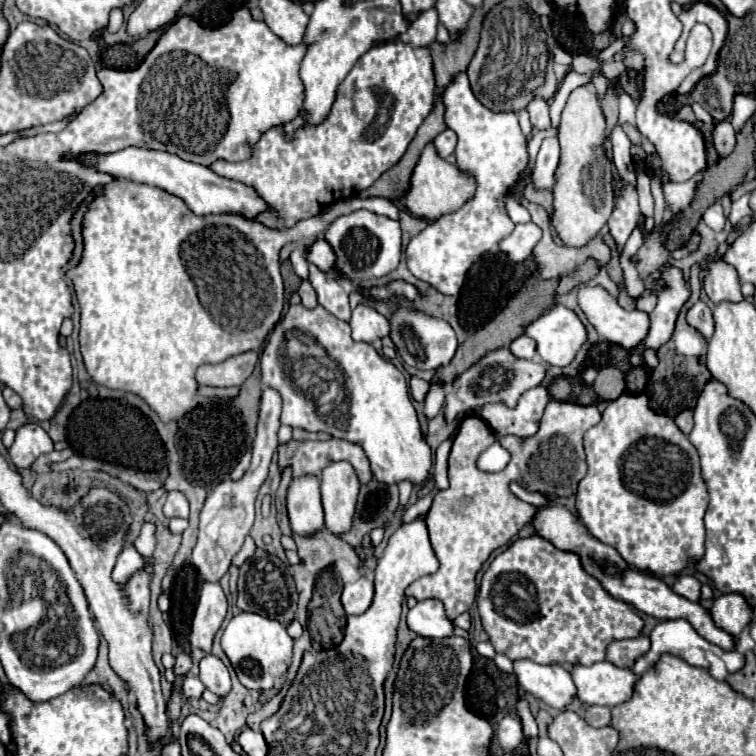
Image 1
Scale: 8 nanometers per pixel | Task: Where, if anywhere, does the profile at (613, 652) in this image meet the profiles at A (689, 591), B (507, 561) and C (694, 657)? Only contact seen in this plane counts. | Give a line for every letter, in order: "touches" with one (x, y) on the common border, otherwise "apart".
A: apart
B: touches (616, 641)
C: touches (644, 653)

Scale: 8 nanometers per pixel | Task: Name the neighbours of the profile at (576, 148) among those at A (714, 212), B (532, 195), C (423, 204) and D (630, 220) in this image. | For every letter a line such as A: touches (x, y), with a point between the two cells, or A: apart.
A: apart
B: touches (552, 204)
C: apart
D: touches (611, 213)

